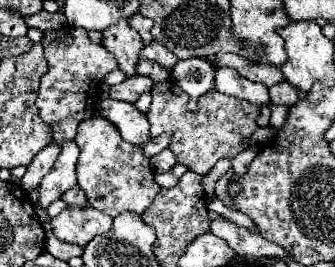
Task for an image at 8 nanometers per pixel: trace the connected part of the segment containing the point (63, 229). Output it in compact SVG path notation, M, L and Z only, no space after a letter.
M65 207L57 217L51 219L53 235L59 241L75 243L85 247L93 237L107 233L113 219L93 207Z

